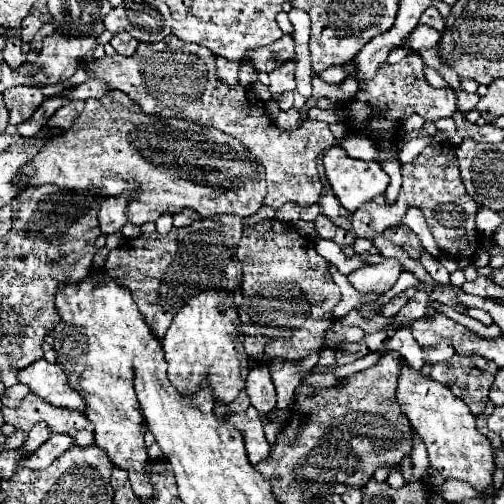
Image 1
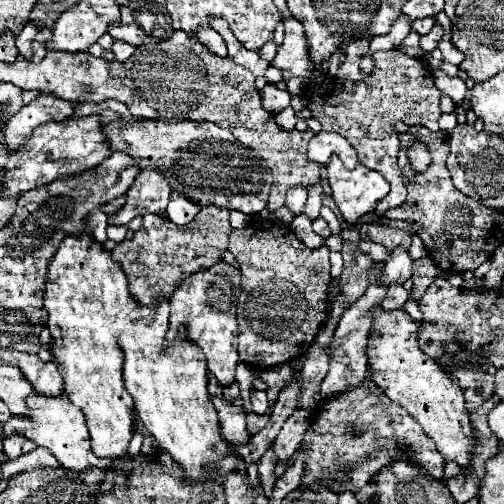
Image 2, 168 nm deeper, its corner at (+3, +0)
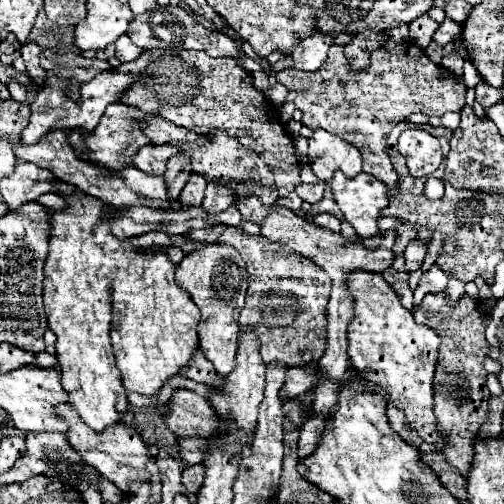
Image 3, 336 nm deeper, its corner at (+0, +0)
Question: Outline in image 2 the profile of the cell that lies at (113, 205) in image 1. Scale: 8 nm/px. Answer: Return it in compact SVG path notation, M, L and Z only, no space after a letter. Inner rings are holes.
M149 166L141 170L127 190L125 204L115 214L109 214L109 226L129 224L135 216L143 214L161 214L169 202L169 196L169 184L157 174L157 170L153 170L153 166Z

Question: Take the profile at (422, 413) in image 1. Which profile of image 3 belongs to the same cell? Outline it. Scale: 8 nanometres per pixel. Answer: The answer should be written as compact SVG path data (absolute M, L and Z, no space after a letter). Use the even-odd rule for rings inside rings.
M364 270L350 272L346 288L354 300L354 316L346 330L350 366L360 378L384 388L392 404L406 414L404 424L416 430L422 440L440 446L444 436L436 430L432 414L432 374L440 346L438 334L414 322L412 312L400 304L396 292L386 284L382 274Z

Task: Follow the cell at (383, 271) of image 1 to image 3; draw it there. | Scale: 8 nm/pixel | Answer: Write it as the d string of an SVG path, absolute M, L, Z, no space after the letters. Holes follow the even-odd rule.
M416 238L412 242L408 242L406 250L404 250L404 258L406 258L406 270L414 272L422 266L422 260L426 256L426 242Z

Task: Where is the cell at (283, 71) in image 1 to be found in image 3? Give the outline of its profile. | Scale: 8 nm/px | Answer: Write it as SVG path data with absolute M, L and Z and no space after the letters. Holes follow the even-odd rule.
M316 32L316 34L304 38L292 54L294 68L306 70L306 72L318 70L326 62L326 54L328 54L328 48L332 42L334 42L334 38L330 34L322 34L322 32Z

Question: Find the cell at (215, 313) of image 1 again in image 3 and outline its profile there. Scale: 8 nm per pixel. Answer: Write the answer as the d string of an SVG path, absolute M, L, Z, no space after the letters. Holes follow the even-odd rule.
M208 244L186 254L176 266L176 284L182 286L202 312L198 324L200 350L214 364L220 376L230 374L236 366L236 346L238 346L238 316L244 308L244 296L248 288L248 274L244 270L244 260L230 244Z

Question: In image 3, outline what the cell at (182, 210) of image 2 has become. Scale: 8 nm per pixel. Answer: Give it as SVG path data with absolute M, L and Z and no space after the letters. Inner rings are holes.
M192 174L190 180L186 182L182 194L180 194L182 208L200 206L202 198L204 198L204 190L206 190L206 178L202 174Z

